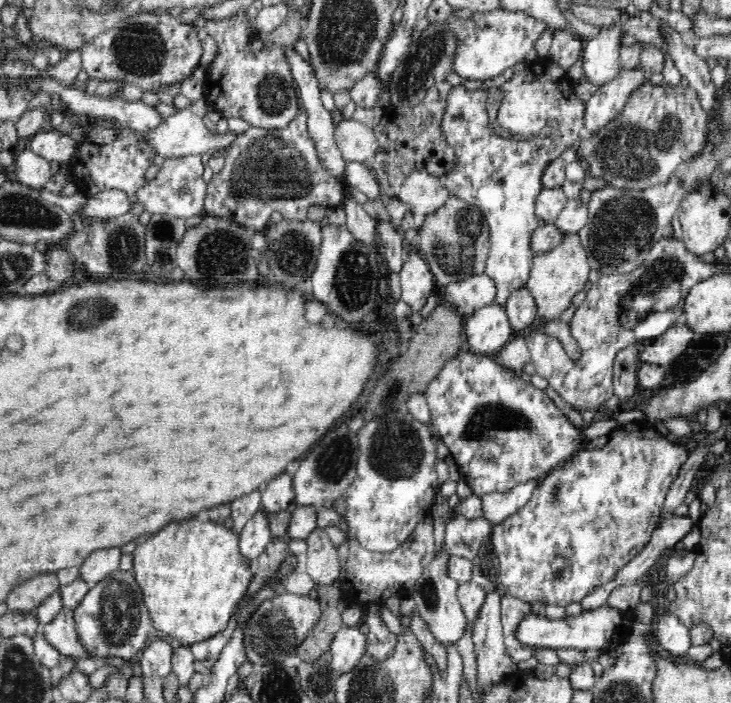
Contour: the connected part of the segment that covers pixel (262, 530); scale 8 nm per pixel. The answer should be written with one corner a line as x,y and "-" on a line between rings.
261,508
248,520
239,533
239,552
246,558
247,562
254,566
272,537
266,512

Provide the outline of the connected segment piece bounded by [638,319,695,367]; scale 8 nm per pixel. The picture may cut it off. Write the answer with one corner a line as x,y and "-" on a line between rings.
684,320
674,325
672,328
667,328
660,336
655,336
646,347
643,353
638,354
639,364
650,364
654,366
665,367
685,351
685,348
690,345
694,338
694,331
691,331
684,325

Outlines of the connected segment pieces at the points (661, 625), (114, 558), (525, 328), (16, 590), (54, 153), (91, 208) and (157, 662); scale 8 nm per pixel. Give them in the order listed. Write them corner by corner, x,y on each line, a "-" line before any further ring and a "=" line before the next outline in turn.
666,611
654,619
654,640
656,647
666,655
686,655
691,646
689,628
677,616
=
98,550
92,552
82,567
80,567
80,576
84,582
88,583
89,588
100,582
119,568
121,559
121,550
=
526,287
512,292
506,301
504,310
508,315
510,327
517,336
523,336
529,332
538,321
534,297
=
42,573
14,587
5,600
8,609
16,612
33,612
54,591
58,591
58,577
55,573
=
49,128
36,133
28,140
26,146
46,160
56,160
56,162
68,164
74,156
78,144
69,134
62,135
56,129
=
110,189
99,192
93,197
87,197
87,202
82,208
82,214
76,212
78,217
84,220
97,219
102,222
104,219
125,216
131,210
131,196
118,189
=
156,640
152,642
148,647
145,647
142,652
142,656
140,656
140,666
141,666
141,674
146,677
154,677
155,675
158,678
164,678
168,676
171,671
171,660
173,655
173,648
168,642
164,640

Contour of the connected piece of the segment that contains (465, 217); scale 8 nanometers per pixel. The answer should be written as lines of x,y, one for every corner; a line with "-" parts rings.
452,195
436,212
426,215
417,241
437,286
458,282
474,274
482,274
490,250
489,227
481,210
472,203

